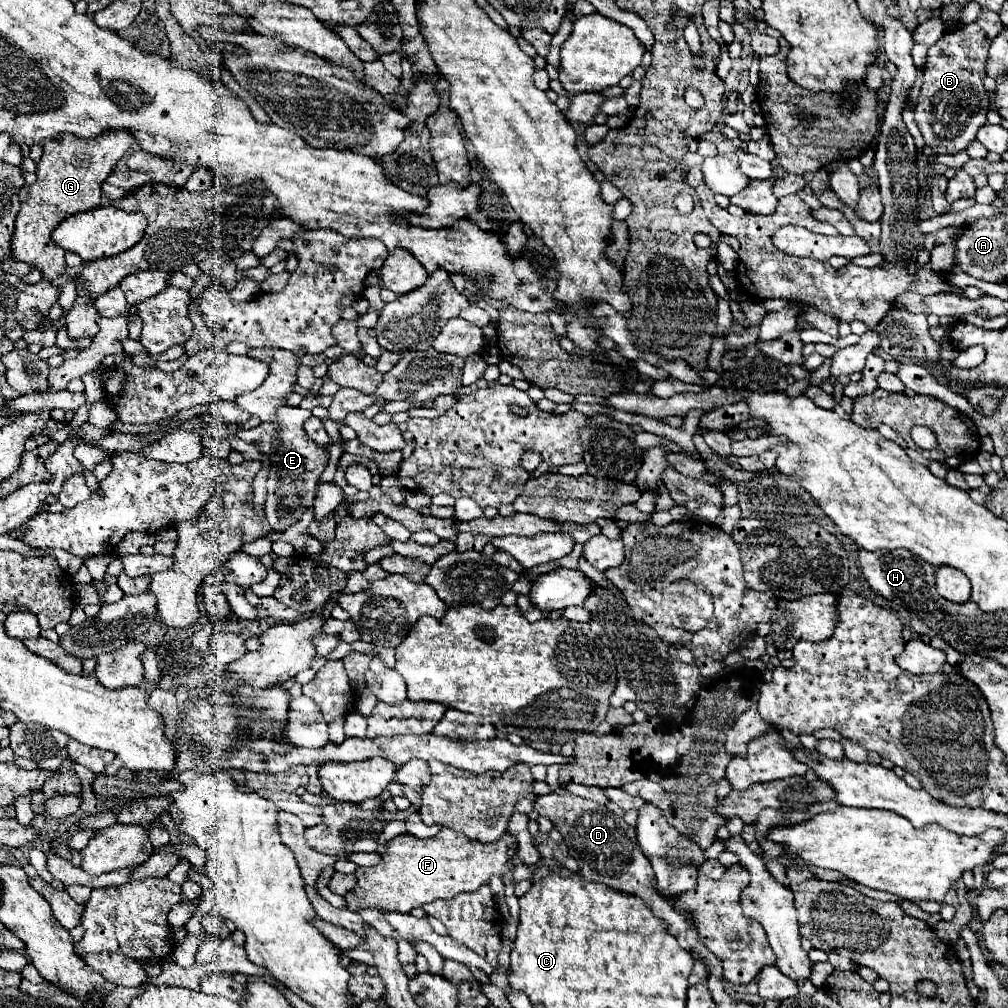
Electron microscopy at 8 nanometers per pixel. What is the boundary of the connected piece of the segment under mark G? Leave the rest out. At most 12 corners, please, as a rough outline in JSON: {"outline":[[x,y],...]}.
{"outline":[[124,129],[44,141],[20,191],[12,255],[66,271],[54,227],[102,205],[134,145]]}

